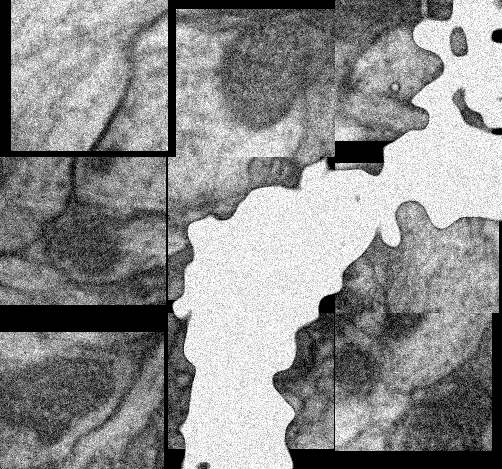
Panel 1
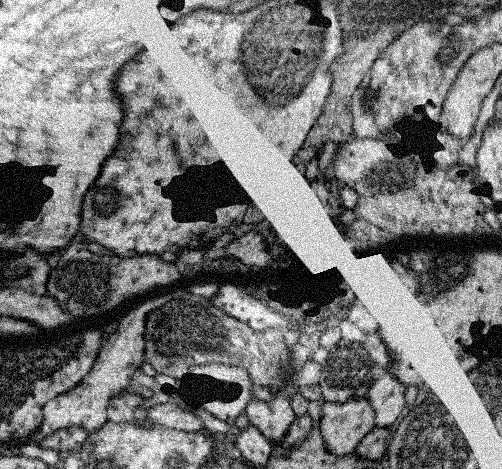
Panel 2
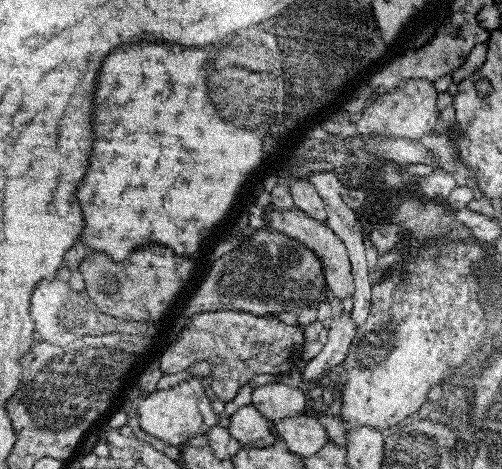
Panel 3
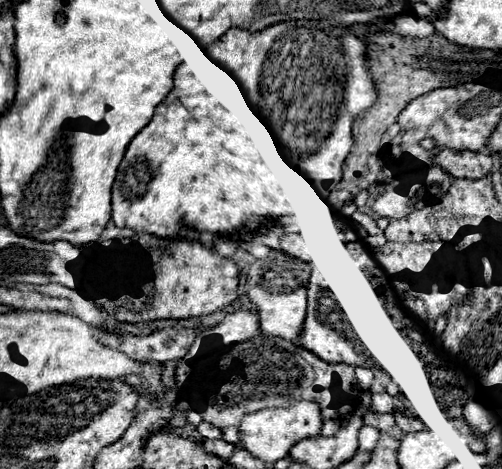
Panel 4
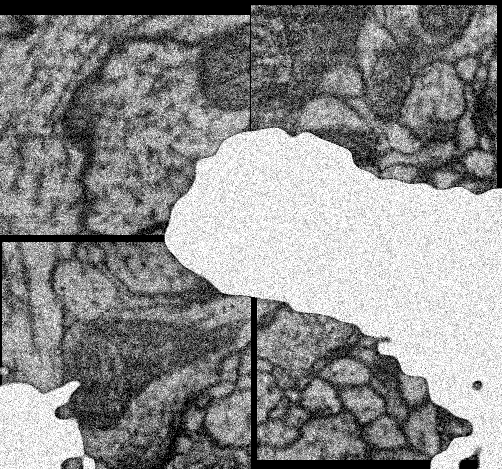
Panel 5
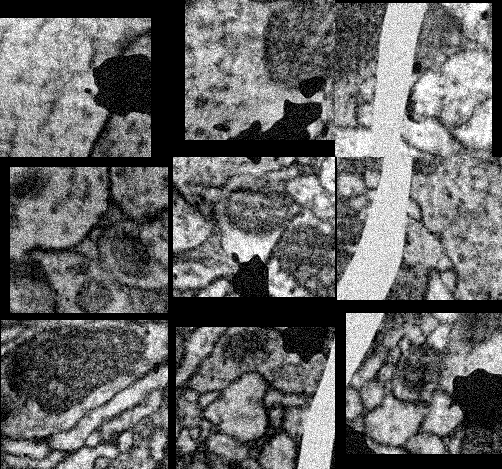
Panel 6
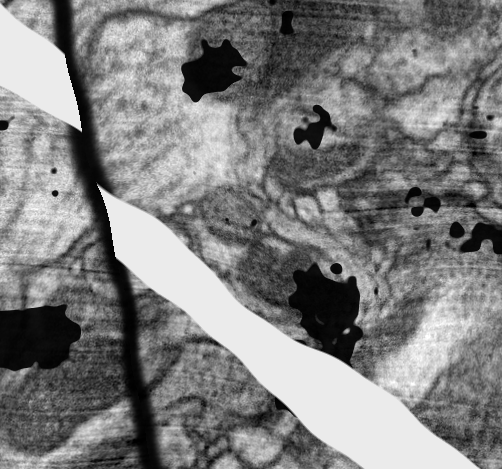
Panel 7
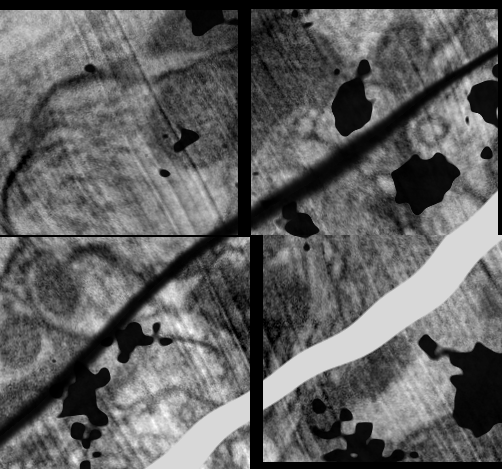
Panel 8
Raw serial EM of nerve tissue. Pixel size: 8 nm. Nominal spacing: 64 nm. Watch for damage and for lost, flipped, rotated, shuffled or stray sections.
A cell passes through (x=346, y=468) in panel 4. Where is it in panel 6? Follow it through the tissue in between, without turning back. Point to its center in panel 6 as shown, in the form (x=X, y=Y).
(x=373, y=393)

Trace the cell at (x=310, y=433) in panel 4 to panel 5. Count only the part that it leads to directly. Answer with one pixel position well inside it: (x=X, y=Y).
(x=242, y=417)

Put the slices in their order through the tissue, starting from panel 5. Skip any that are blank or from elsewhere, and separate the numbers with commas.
5, 3, 7, 8, 6, 1, 2, 4

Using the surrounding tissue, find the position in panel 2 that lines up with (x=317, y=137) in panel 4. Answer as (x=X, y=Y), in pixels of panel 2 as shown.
(x=303, y=80)

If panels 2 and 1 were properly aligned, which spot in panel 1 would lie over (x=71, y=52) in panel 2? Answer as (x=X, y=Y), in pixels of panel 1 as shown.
(x=112, y=9)

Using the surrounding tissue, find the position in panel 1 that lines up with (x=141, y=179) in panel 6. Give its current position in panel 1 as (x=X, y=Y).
(x=115, y=184)

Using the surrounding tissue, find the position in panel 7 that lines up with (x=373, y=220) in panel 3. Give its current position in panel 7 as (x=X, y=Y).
(x=378, y=223)

